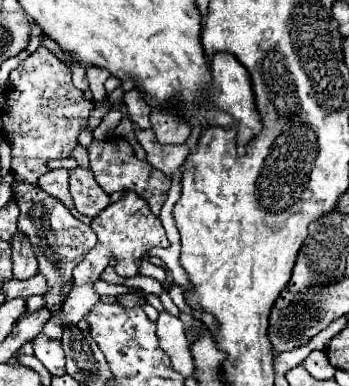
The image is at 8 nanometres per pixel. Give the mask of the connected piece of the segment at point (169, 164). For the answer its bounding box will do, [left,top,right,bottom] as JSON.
[134,123,190,177]

